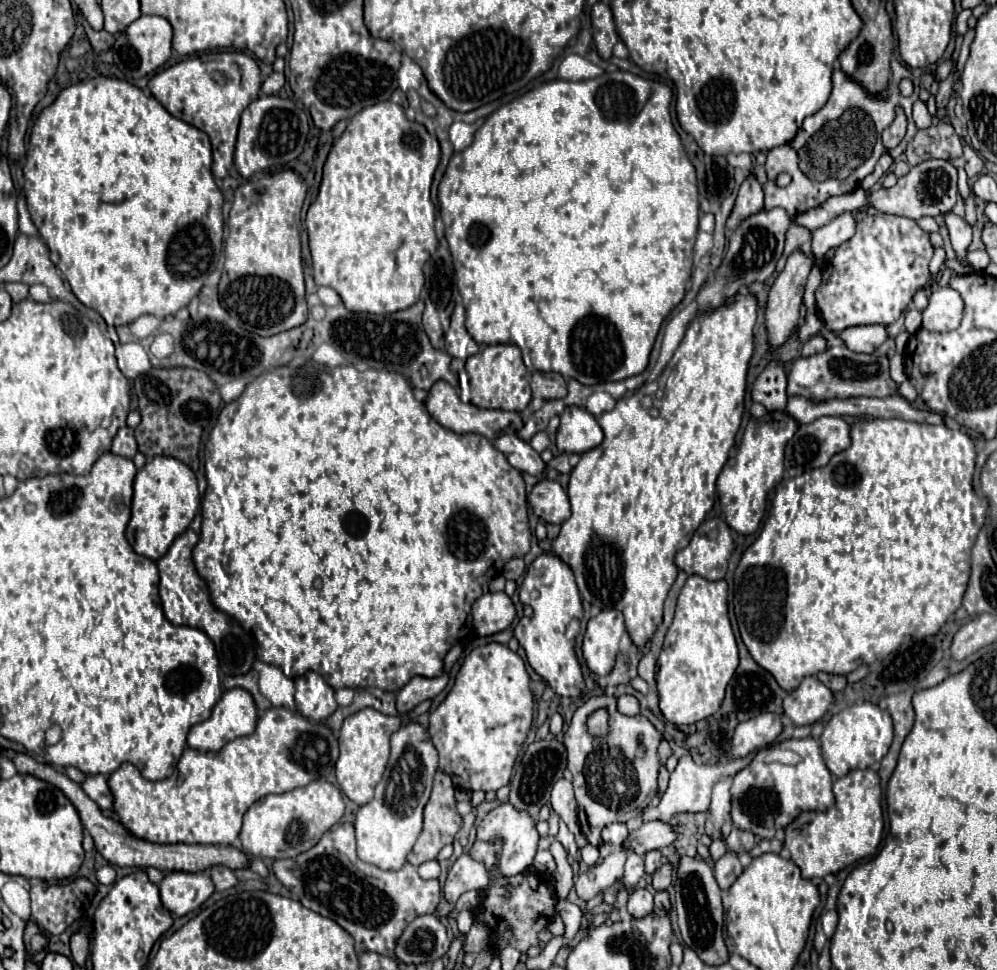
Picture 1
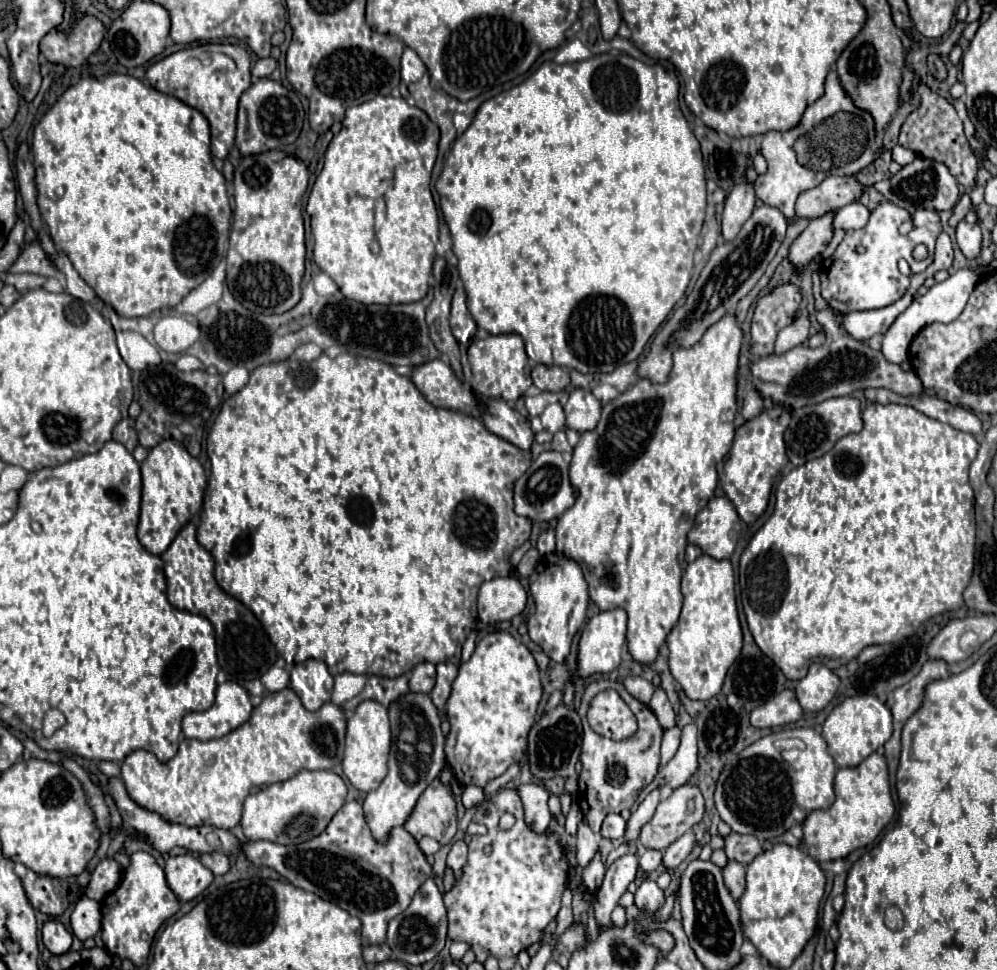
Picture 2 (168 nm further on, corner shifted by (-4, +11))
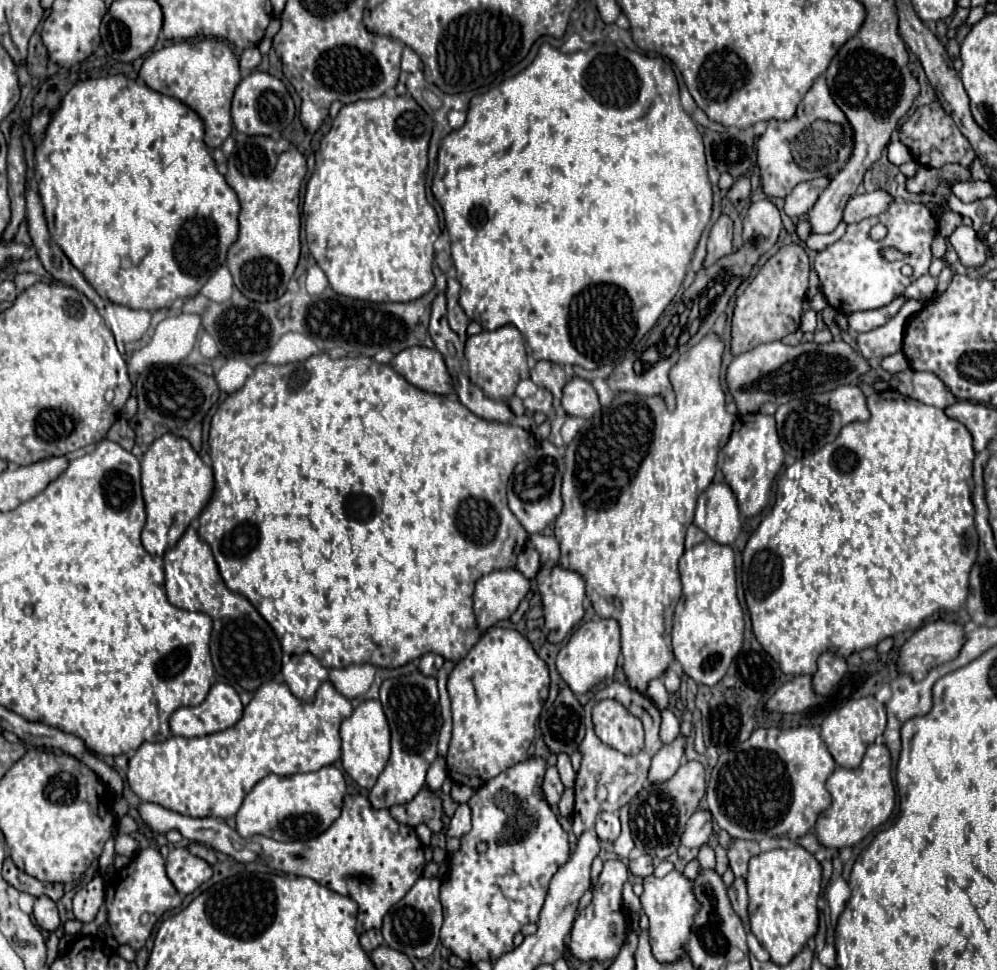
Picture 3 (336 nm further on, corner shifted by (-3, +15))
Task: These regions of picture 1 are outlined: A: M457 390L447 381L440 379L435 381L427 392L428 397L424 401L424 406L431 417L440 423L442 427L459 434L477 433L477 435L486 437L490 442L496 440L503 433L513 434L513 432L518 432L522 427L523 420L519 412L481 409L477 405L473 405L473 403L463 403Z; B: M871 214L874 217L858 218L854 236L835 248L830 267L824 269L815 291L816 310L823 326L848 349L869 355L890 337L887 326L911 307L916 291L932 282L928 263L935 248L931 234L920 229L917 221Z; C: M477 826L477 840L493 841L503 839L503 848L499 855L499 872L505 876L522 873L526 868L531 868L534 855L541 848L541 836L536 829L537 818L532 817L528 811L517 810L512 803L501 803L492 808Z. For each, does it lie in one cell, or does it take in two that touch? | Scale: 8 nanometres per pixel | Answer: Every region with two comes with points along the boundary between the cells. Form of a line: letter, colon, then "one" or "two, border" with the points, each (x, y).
A: one
B: two, border (886, 326), (880, 323), (856, 324), (844, 328), (836, 335)
C: one

